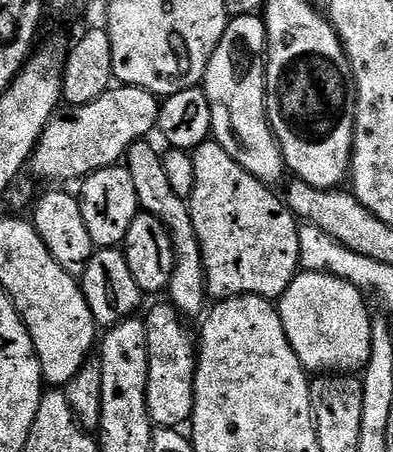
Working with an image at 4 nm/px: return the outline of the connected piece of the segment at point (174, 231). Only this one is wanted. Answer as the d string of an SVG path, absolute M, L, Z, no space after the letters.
M145 139L134 142L125 154L123 161L135 183L138 206L144 212L155 215L155 219L164 223L173 244L173 270L167 288L167 295L170 297L168 297L168 300L178 314L184 315L186 318L188 318L187 316L193 317L197 312L200 314L206 308L205 301L207 302L205 269L202 267L201 248L195 235L195 225L191 219L188 200L175 195L175 190L171 188L171 183L168 182L167 175L163 171L162 154L160 152L156 153L148 145L149 143Z

